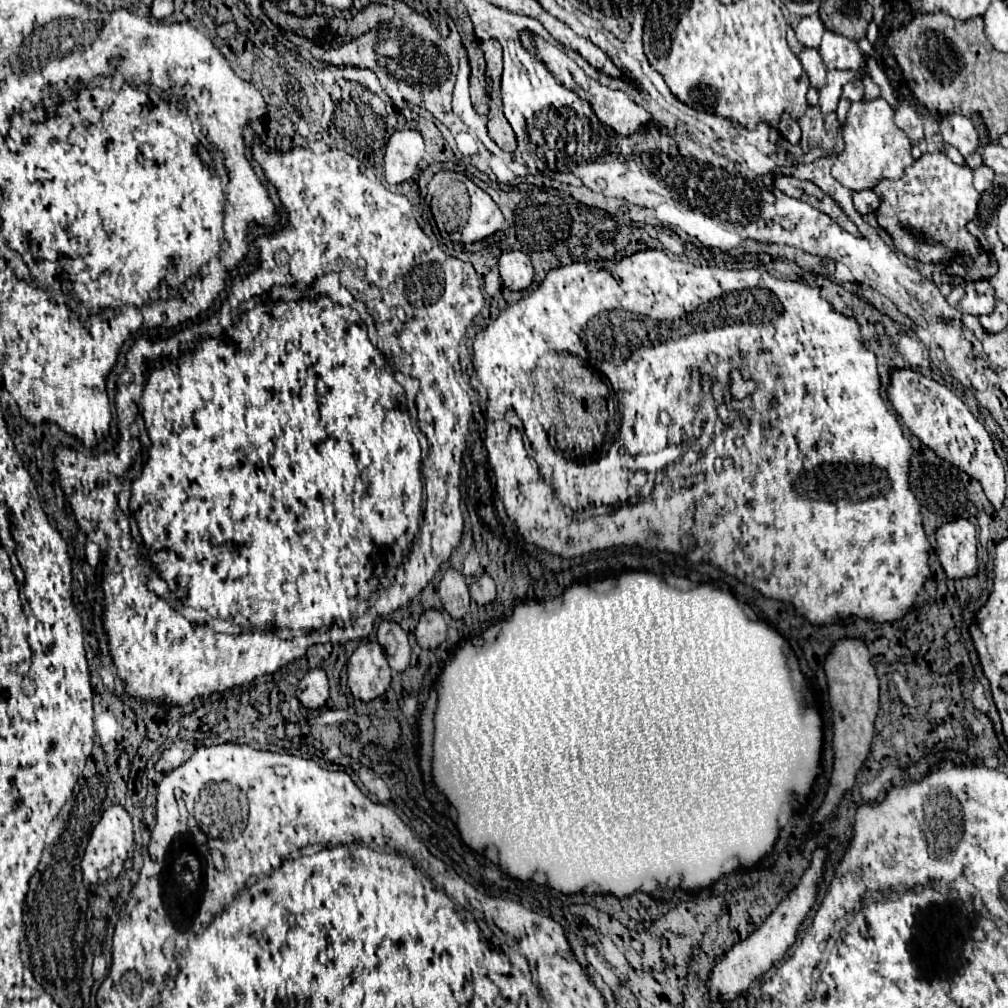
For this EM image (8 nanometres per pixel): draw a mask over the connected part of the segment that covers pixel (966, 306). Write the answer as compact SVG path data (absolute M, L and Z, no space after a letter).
M989 280L964 282L956 288L952 288L952 292L946 300L950 306L960 310L962 314L972 314L972 316L992 314L992 310L994 310L994 288L990 286Z

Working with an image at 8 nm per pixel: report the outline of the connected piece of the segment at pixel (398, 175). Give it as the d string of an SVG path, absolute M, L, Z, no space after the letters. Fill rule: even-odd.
M398 130L386 142L384 172L388 184L400 184L416 172L416 166L424 154L422 136L416 130Z

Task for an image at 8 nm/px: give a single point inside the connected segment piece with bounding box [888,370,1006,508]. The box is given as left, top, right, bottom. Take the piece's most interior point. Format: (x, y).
(936, 415)

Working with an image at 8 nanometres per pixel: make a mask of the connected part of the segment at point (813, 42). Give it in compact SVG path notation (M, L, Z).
M818 14L802 18L796 26L796 36L800 44L808 48L818 48L822 34L824 34L824 24L820 22Z

